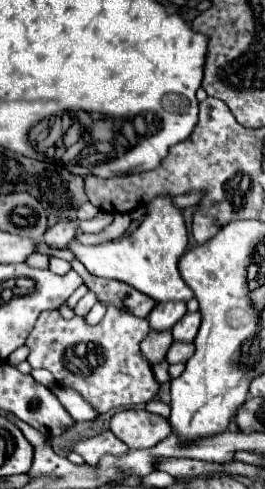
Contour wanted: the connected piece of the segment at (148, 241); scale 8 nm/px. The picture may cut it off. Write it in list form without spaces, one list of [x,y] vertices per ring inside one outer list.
[[[168,195],[154,197],[146,205],[148,213],[138,229],[122,239],[104,243],[104,245],[82,245],[76,239],[66,245],[70,253],[92,273],[108,279],[124,281],[138,291],[146,293],[154,301],[190,301],[194,297],[192,289],[184,283],[178,271],[178,261],[186,253],[188,233],[182,209],[174,205],[174,199]]]

